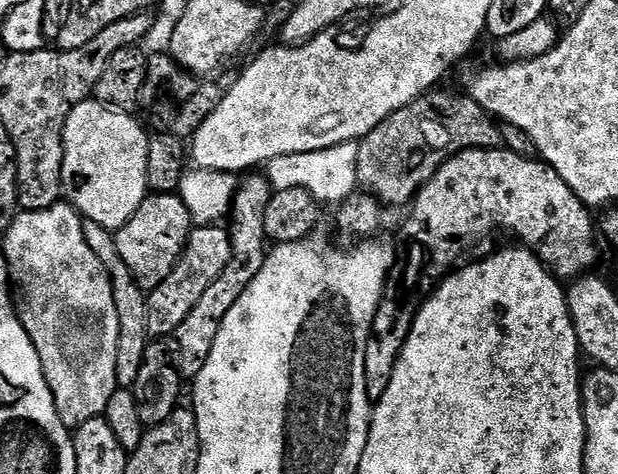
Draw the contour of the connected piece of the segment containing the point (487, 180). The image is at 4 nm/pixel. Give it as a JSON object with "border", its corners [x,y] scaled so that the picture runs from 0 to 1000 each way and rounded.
{"border":[[[820,310],[751,314],[746,323],[735,325],[675,403],[660,445],[660,460],[647,483],[647,508],[654,517],[639,519],[634,565],[628,570],[628,595],[621,599],[621,620],[605,665],[602,705],[592,732],[592,800],[595,833],[602,842],[615,840],[625,825],[644,766],[644,749],[688,635],[704,618],[706,603],[752,549],[749,542],[762,525],[786,515],[801,496],[803,483],[837,492],[848,506],[843,511],[851,513],[853,523],[862,527],[906,589],[947,582],[953,572],[963,570],[958,565],[971,542],[971,525],[964,519],[964,475],[951,451],[956,449],[953,435],[935,420],[916,378],[909,378],[909,369],[903,369],[903,361],[896,361],[896,352],[885,340],[833,323]]]}

